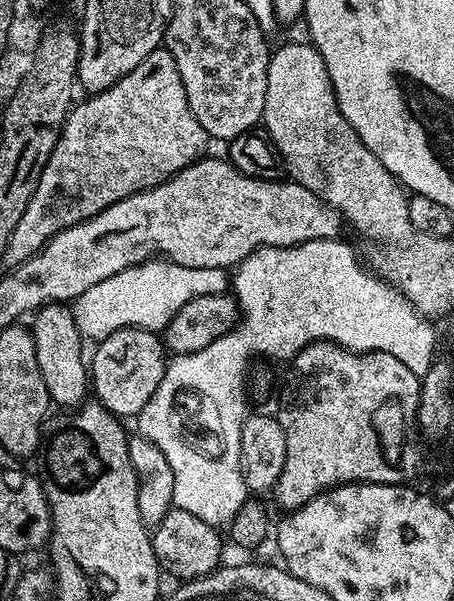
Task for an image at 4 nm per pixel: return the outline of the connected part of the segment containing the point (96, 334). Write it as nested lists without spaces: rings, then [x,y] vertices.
[[[150,260],[129,266],[105,282],[87,288],[83,296],[74,298],[71,309],[75,324],[86,339],[100,340],[111,332],[128,326],[154,332],[164,331],[165,325],[195,296],[223,294],[227,290],[226,271],[219,268],[187,268],[168,260]]]

